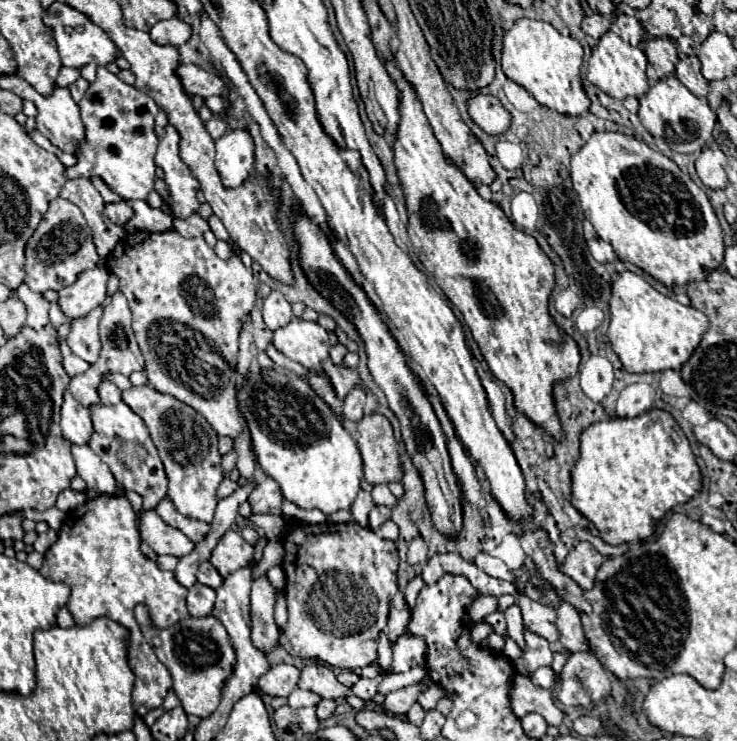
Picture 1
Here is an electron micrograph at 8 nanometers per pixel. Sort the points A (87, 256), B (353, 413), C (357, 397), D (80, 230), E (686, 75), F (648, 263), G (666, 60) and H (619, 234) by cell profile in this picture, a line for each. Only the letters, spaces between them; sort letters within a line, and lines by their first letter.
A D
B C
E
F H
G

